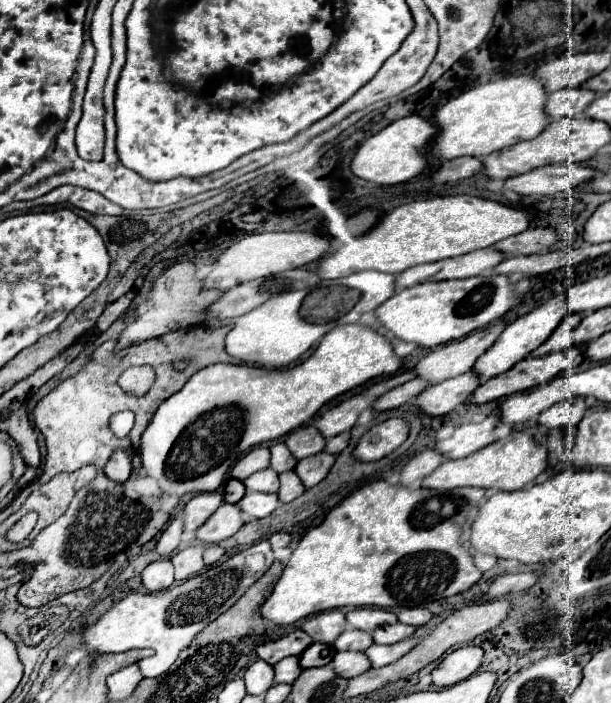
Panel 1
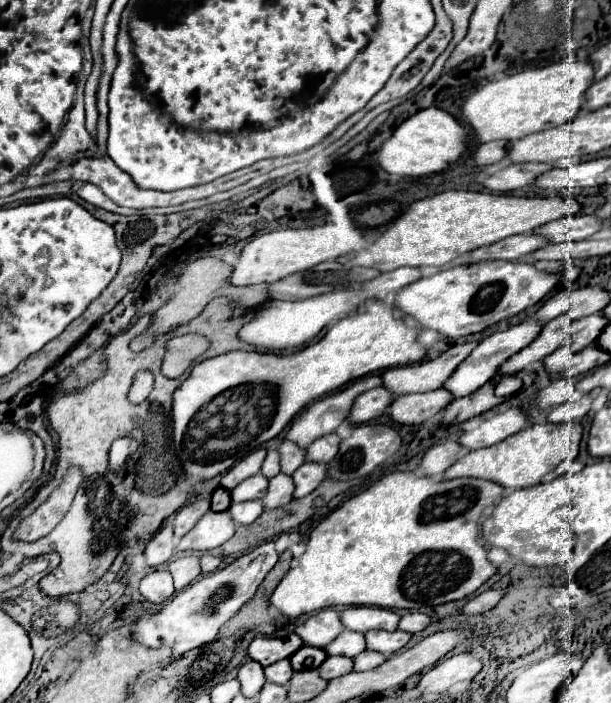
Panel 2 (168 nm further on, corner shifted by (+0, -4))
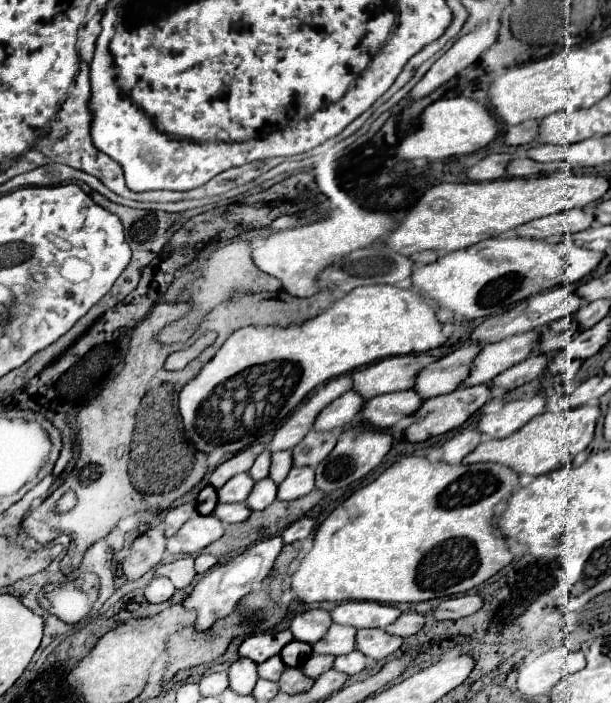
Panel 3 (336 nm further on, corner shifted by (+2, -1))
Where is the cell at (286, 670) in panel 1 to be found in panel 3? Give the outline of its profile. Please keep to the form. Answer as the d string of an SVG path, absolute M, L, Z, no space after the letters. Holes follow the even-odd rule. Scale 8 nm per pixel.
M273 656L269 660L265 660L263 664L257 664L257 674L259 678L265 678L265 680L279 680L279 676L283 674L287 666L283 664L283 660L279 656Z

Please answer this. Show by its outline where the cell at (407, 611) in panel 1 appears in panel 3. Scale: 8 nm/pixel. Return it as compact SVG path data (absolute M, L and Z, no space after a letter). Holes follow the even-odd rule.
M405 612L393 624L389 624L389 628L385 628L385 630L393 636L407 638L407 636L417 634L423 628L423 624L425 624L425 616L421 616L417 612Z

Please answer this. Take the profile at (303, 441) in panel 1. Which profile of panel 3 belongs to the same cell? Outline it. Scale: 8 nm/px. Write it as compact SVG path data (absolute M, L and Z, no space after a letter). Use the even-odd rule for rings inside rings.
M283 450L283 452L273 454L271 456L271 472L269 472L269 478L279 486L287 478L291 466L293 466L293 460L291 460L291 452L289 450Z

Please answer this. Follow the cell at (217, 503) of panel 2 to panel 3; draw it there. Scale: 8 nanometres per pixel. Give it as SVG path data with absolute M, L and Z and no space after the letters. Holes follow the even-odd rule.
M205 486L197 496L197 512L211 514L215 506L217 506L217 492L213 486Z

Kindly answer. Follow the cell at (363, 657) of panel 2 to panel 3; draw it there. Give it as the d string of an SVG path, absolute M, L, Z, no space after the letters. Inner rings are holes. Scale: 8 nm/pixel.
M353 650L353 652L345 654L345 656L337 656L335 658L335 664L333 664L335 670L345 672L349 676L351 674L359 674L365 666L367 666L367 658L359 650Z

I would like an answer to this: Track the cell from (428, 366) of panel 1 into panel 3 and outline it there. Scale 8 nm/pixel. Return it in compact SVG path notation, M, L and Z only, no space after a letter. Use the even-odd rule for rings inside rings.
M407 354L357 368L351 372L353 390L365 400L387 392L409 390L415 384L417 372L435 360L437 358L429 354Z

